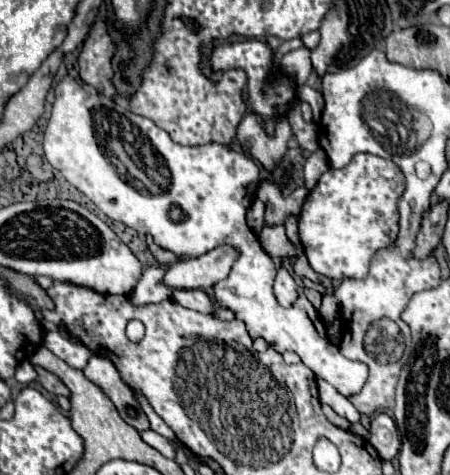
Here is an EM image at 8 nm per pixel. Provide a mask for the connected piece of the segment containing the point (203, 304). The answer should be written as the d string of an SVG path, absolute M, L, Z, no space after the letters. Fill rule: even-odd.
M175 289L173 299L177 303L181 303L183 307L195 309L199 313L211 313L211 309L213 309L211 297L207 297L207 293L201 289Z

